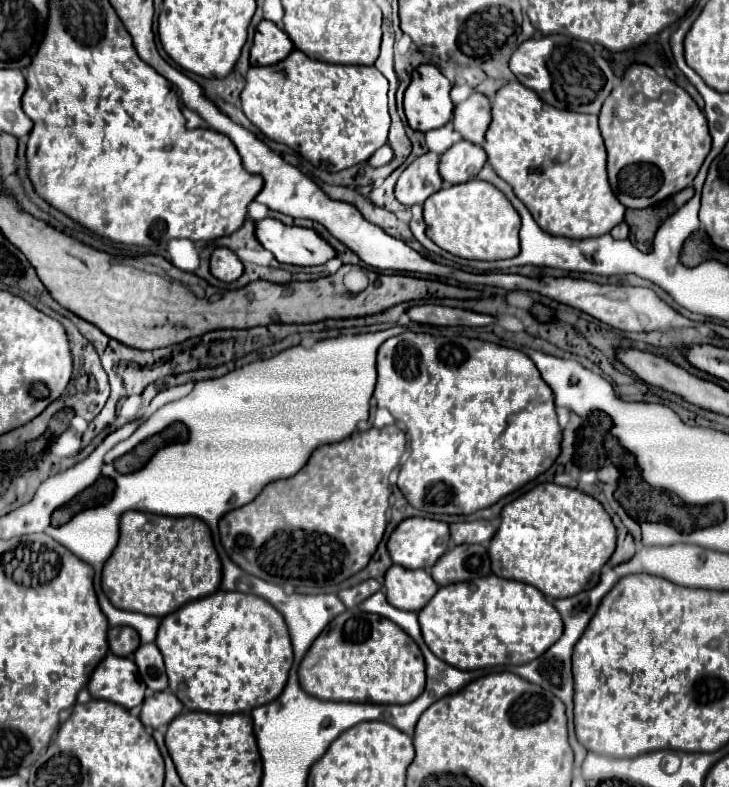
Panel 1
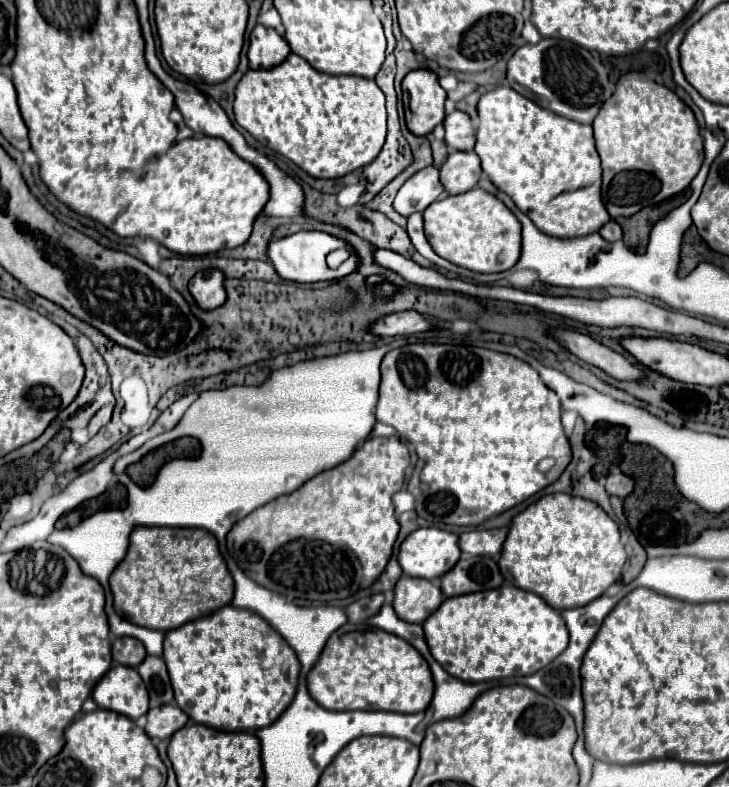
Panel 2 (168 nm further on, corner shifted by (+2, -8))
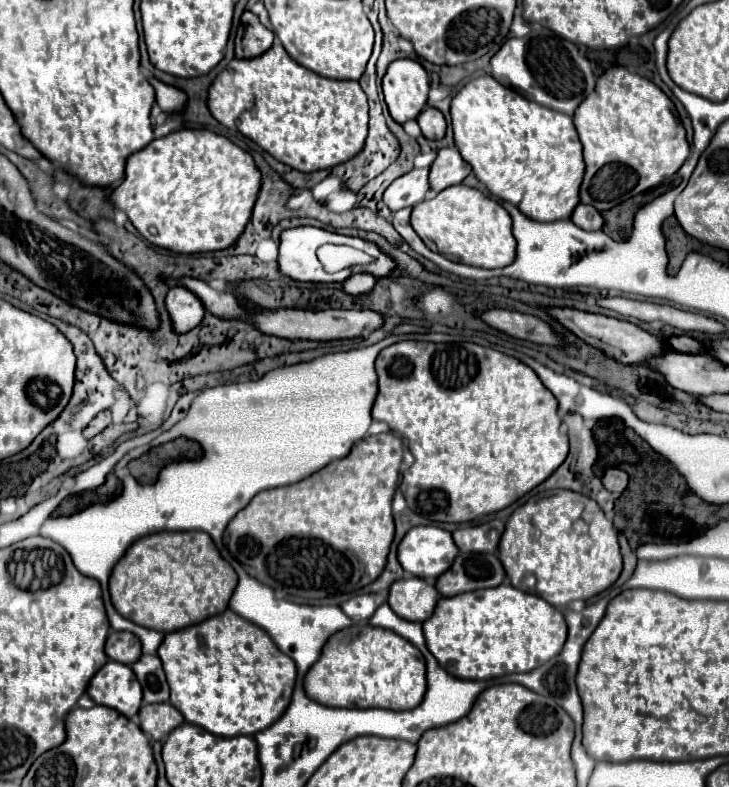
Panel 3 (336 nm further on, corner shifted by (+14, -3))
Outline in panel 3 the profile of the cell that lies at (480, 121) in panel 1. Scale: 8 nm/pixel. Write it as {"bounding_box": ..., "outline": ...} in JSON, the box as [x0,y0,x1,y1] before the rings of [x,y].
{"bounding_box":[416,106,446,140],"outline":[[[426,106],[420,112],[420,116],[416,118],[416,122],[418,122],[424,138],[428,138],[428,140],[440,140],[446,134],[446,120],[444,120],[444,116],[442,116],[440,110],[436,110],[432,106]]]}

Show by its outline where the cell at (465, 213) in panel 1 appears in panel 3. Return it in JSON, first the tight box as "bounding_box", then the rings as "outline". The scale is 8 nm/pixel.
{"bounding_box":[412,184,516,268],"outline":[[[458,184],[438,192],[432,200],[424,200],[412,210],[412,228],[422,238],[422,242],[436,254],[478,268],[502,268],[514,262],[516,258],[516,238],[512,236],[512,218],[510,214],[494,200],[484,196],[480,190]]]}

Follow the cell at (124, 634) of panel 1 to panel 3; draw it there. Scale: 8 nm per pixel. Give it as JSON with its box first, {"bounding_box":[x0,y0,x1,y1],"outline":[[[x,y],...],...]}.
{"bounding_box":[106,632,142,666],"outline":[[[110,632],[106,640],[108,658],[112,658],[114,662],[122,662],[126,666],[134,664],[142,656],[140,648],[140,640],[130,632]]]}

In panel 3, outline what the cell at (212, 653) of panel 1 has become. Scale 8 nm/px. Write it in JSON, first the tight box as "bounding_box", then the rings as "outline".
{"bounding_box":[158,610,294,736],"outline":[[[230,610],[166,634],[158,656],[170,684],[170,704],[184,714],[186,722],[214,736],[254,736],[272,726],[292,700],[294,660],[280,652],[262,628]]]}

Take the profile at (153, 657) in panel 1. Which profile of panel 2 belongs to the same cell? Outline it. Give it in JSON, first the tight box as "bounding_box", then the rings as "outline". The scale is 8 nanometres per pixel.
{"bounding_box":[138,655,174,707],"outline":[[[148,655],[138,665],[138,673],[140,673],[140,677],[142,677],[142,681],[144,681],[144,685],[150,693],[150,707],[174,701],[168,671],[166,671],[166,663],[164,663],[162,657]]]}

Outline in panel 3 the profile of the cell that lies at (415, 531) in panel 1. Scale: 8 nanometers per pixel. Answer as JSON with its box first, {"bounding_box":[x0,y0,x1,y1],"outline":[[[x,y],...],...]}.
{"bounding_box":[398,526,456,578],"outline":[[[416,526],[398,546],[402,568],[418,578],[438,578],[450,568],[456,554],[452,534],[438,526]]]}

